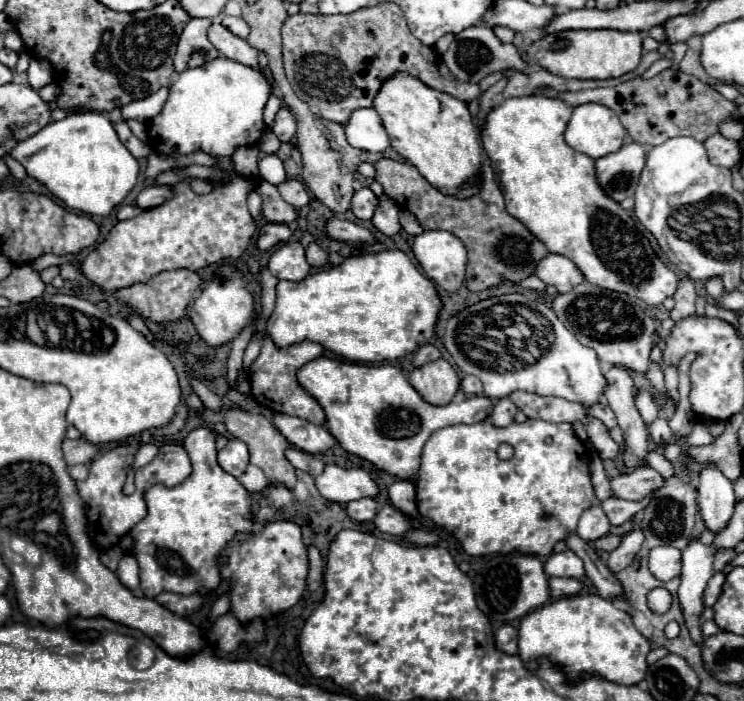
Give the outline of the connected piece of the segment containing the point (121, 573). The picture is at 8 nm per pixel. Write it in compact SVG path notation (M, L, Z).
M125 554L119 562L117 568L117 578L129 588L129 590L137 590L139 588L139 566L137 560L131 554Z

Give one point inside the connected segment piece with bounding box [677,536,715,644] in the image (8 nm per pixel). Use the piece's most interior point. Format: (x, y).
(697, 558)

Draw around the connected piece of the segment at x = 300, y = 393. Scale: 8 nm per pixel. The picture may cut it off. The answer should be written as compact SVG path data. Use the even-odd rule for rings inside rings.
M269 338L263 340L261 346L261 354L259 358L253 362L251 366L251 396L255 398L257 404L273 410L273 412L283 412L283 414L291 414L297 418L303 418L315 426L325 426L325 412L319 406L319 402L297 382L297 370L323 356L323 346L313 344L313 342L301 342L289 348L277 348Z

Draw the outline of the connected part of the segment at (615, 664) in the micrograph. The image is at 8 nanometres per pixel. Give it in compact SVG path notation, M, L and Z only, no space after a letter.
M597 594L559 598L529 612L519 624L521 660L535 666L539 656L547 656L569 676L595 672L617 684L639 684L647 672L649 650L649 640L633 626L631 616Z

